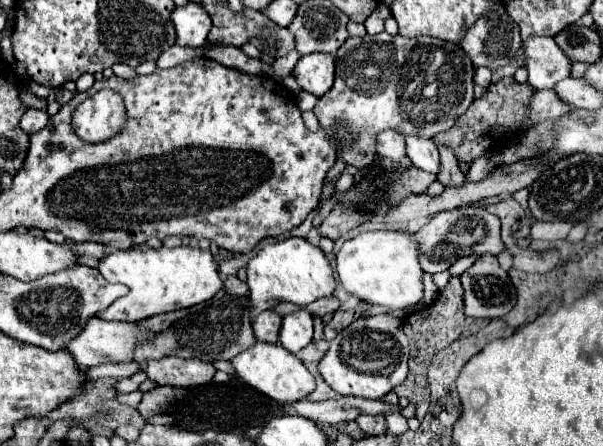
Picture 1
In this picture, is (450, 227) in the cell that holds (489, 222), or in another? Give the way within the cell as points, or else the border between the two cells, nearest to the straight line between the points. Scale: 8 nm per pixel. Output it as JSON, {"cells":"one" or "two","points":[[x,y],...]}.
{"cells":"one","points":[[481,213],[453,229]]}

